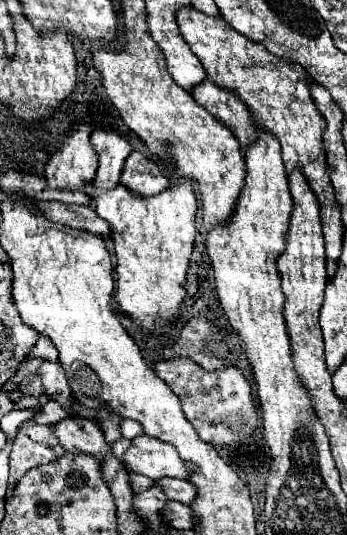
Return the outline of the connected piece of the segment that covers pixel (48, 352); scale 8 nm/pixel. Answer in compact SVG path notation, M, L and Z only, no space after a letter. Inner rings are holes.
M40 335L38 341L36 341L36 347L30 349L30 357L28 359L34 359L34 357L38 357L42 361L58 361L58 351L50 343L50 339L46 339L44 335Z

